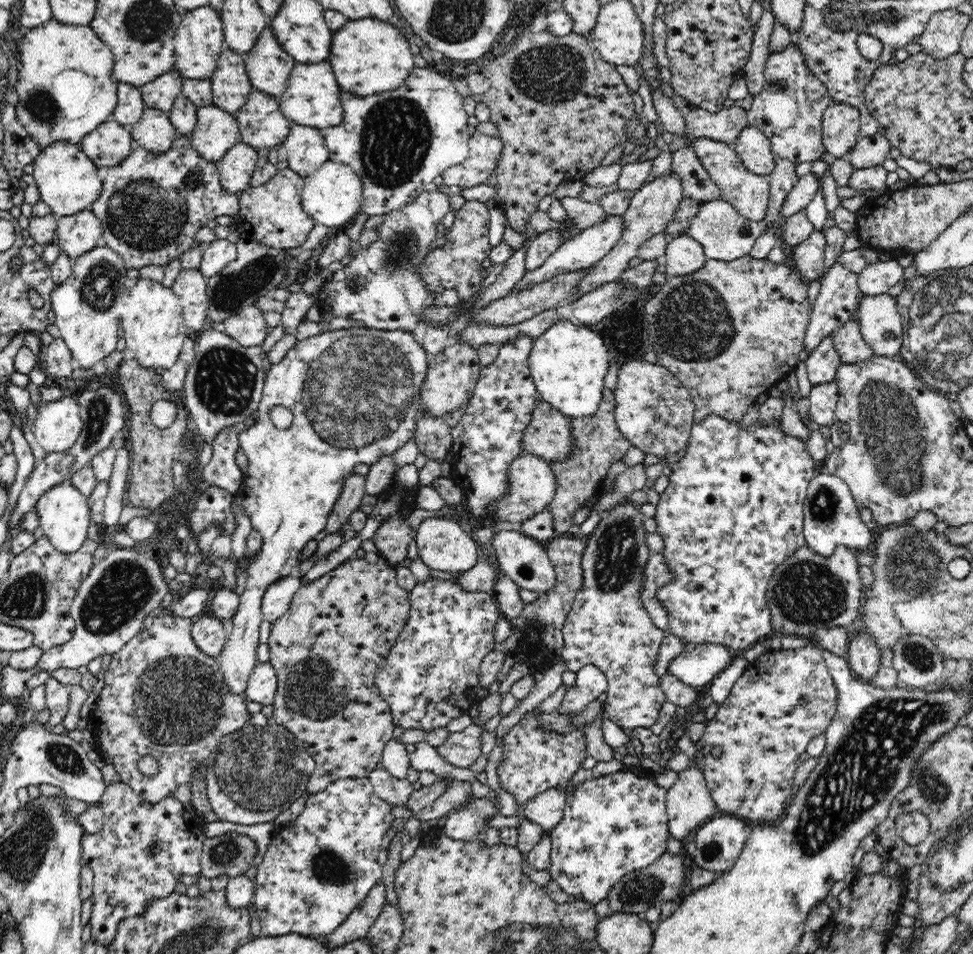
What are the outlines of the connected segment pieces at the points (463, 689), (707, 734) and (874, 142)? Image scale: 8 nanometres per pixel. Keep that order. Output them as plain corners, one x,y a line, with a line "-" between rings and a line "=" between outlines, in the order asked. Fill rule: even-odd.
429,577
428,580
417,584
417,586
409,592
410,600
410,614
408,620
406,620
406,626
404,630
397,636
396,642
392,645
389,653
385,656
383,665
379,668
379,671
375,672
376,689
380,693
380,697
388,703
389,709
392,713
392,720
395,726
402,726
408,730
408,728
420,728
424,732
430,732
434,728
446,728
448,722
453,718
458,718
463,714
469,712
472,702
479,701
477,695
481,687
478,680
478,668
482,659
496,646
494,641
495,625
498,620
504,618
504,615
499,611
498,603
495,601
493,593
479,593
479,592
467,592
463,590
455,580
442,580
442,578
=
813,643
799,649
785,650
780,648
777,651
767,651
750,662
746,667
746,670
744,670
744,674
742,674
742,676
738,678
736,684
734,684
728,699
722,702
722,704
718,704
715,716
706,722
705,731
701,737
701,740
703,740
702,751
705,755
705,769
703,770
704,778
717,810
724,815
732,815
743,819
750,825
770,825
772,822
782,818
782,816
784,816
784,810
786,809
786,806
788,806
788,802
792,800
792,795
796,788
798,788
798,786
794,784
793,778
794,774
796,774
796,770
798,770
798,766
800,766
800,756
806,752
808,743
811,742
812,738
815,738
815,736
818,735
824,735
826,728
830,726
832,718
834,718
834,714
836,714
836,706
838,703
837,697
838,692
834,685
834,679
832,679
832,675
830,675
829,670
827,669
821,649
-
803,698
806,698
804,704
801,702
-
714,746
720,746
720,748
722,748
723,753
721,754
721,757
714,757
712,755
712,748
=
882,134
859,138
856,146
850,152
850,163
856,169
865,169
882,165
889,158
890,142

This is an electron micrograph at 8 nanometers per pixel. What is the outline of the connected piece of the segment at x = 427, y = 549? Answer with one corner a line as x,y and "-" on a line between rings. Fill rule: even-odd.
434,517
423,520
415,534
415,541
420,559
430,569
463,573
474,568
479,560
476,541
452,518

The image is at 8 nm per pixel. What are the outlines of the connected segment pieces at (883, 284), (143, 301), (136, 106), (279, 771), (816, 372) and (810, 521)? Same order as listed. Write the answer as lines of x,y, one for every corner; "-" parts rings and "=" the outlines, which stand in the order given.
896,258
869,264
858,274
861,294
876,296
887,293
892,286
903,279
904,269
=
148,278
130,290
128,294
128,310
122,318
125,343
134,352
136,361
144,368
156,369
158,372
170,368
180,357
184,340
190,331
184,324
182,305
178,295
160,282
=
120,82
117,84
117,94
118,105
111,119
130,128
140,121
146,108
141,91
132,84
=
276,722
264,727
246,724
238,730
228,733
212,750
207,762
205,783
210,808
219,820
251,825
273,822
278,814
282,814
284,810
290,808
292,802
296,802
300,796
308,793
308,780
315,769
315,760
306,750
304,743
286,727
280,726
=
832,333
825,336
817,345
810,352
810,356
804,360
806,373
812,386
834,381
836,370
842,363
840,354
832,341
=
819,473
810,481
803,504
805,546
822,557
832,557
840,546
870,553
875,532
872,526
860,519
859,509
844,480
828,473

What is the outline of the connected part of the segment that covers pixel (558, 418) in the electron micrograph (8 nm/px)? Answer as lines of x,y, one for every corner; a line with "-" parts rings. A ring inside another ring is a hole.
539,399
534,404
532,420
522,434
524,453
534,454
549,463
562,462
572,452
569,417

